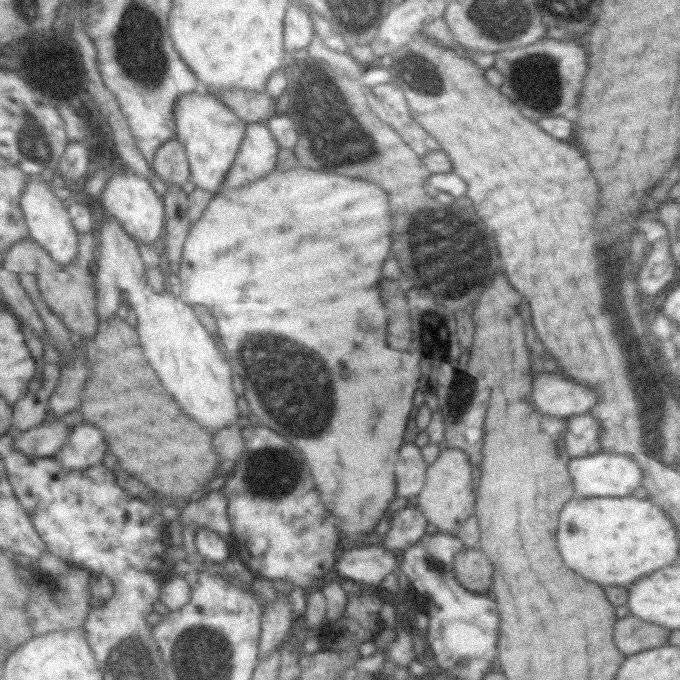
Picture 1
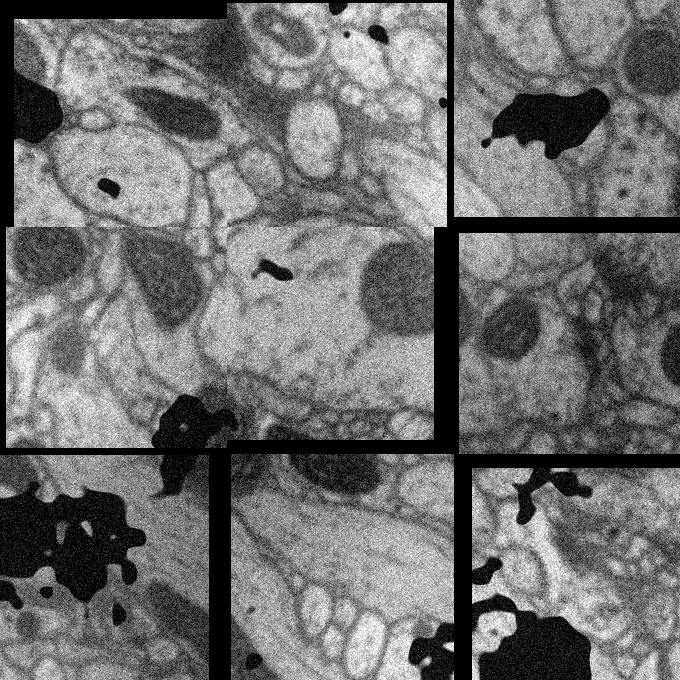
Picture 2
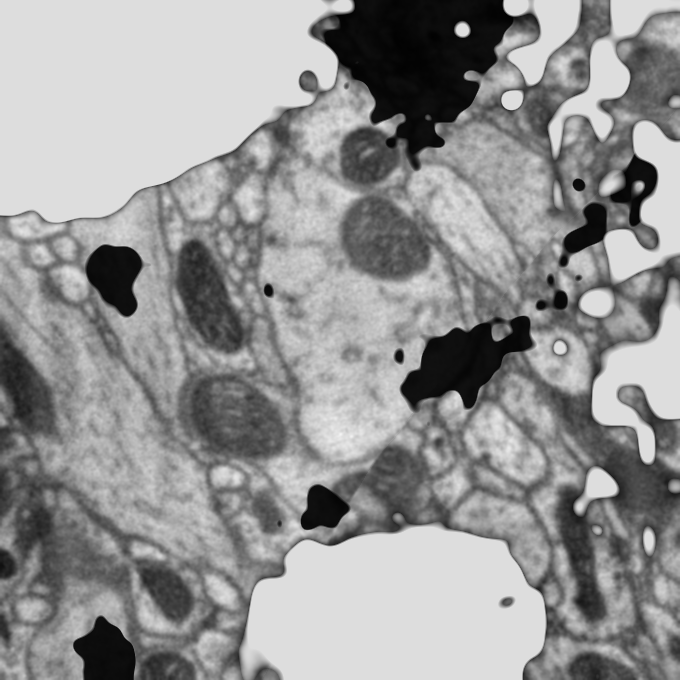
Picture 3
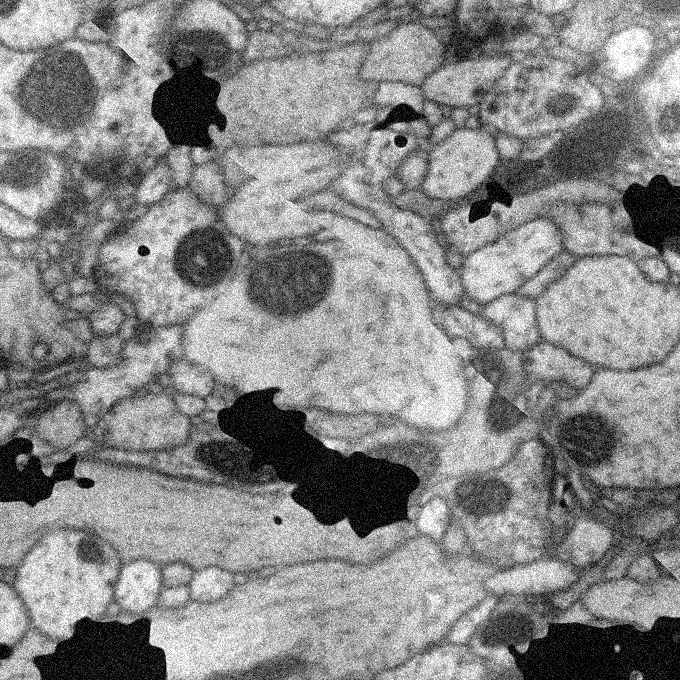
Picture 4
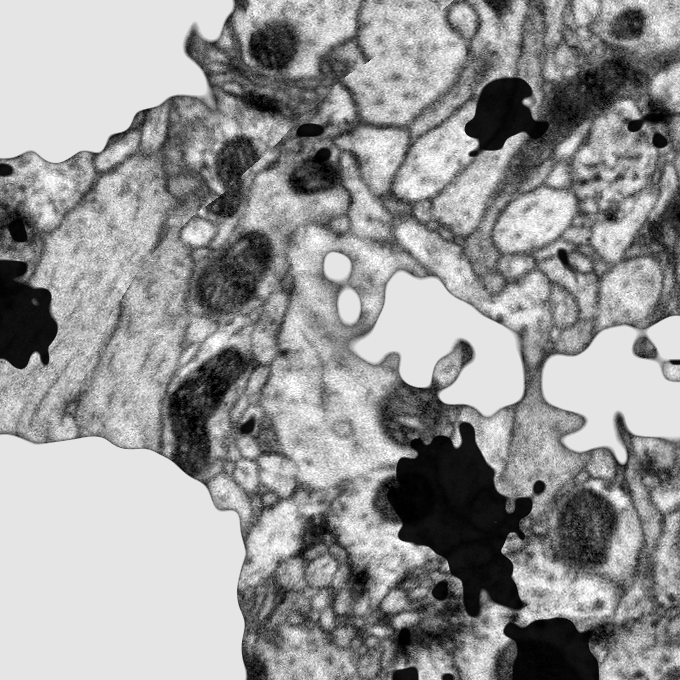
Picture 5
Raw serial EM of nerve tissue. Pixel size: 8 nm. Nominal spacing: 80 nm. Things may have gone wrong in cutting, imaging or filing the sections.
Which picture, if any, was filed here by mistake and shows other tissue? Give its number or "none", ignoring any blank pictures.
none

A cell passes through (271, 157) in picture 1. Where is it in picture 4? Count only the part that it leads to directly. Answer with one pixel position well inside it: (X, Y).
(371, 153)

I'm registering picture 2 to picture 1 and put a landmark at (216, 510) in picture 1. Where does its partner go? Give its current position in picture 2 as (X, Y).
(566, 298)

